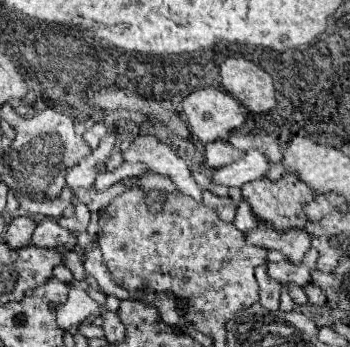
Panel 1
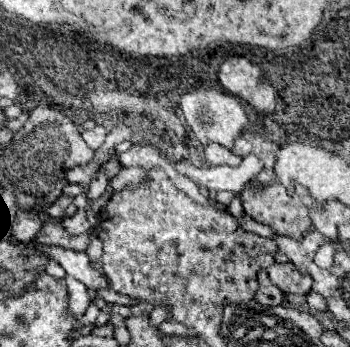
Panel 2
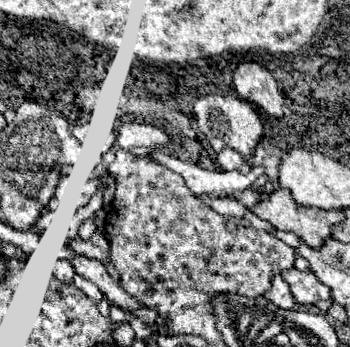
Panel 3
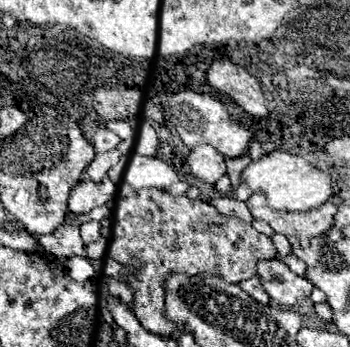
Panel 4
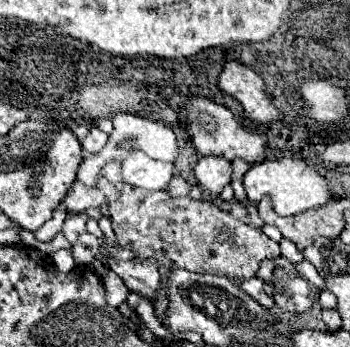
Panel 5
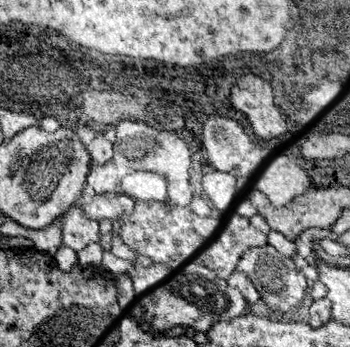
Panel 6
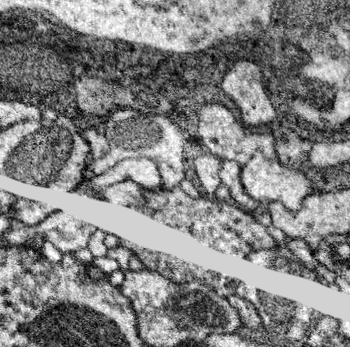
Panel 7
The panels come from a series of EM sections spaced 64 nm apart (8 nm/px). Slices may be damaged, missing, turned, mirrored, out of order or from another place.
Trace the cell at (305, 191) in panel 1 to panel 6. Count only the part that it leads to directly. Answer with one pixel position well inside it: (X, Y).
(319, 207)

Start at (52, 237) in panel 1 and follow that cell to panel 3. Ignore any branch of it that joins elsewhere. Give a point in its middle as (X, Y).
(99, 248)

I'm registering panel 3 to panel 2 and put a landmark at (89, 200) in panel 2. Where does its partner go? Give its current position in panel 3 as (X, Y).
(95, 202)

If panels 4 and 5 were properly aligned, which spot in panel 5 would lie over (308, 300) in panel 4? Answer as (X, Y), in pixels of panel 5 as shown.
(315, 301)

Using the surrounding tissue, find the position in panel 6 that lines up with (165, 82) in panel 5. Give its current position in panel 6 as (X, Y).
(175, 91)

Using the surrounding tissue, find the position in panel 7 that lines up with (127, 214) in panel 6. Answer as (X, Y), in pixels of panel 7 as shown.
(126, 196)

